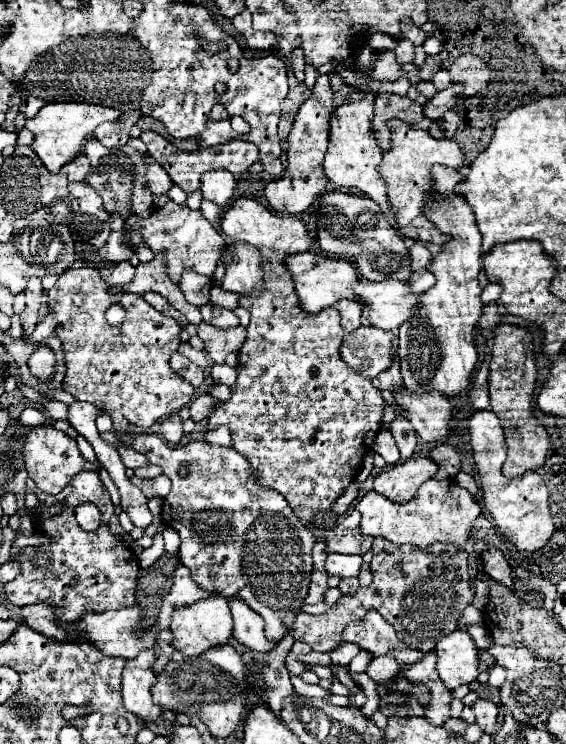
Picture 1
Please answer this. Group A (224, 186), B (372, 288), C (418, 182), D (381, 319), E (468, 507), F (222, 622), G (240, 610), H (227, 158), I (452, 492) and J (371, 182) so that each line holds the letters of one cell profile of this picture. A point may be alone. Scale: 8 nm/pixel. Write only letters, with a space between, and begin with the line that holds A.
A
B D
C
E I
F
G
H
J

